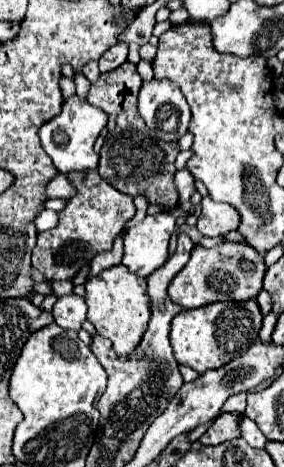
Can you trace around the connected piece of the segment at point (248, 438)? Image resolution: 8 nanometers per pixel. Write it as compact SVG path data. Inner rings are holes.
M245 414L239 420L239 428L241 428L241 438L245 438L245 442L253 448L263 448L267 438L263 438L263 432L255 426L255 422L251 422L251 418L247 418Z

